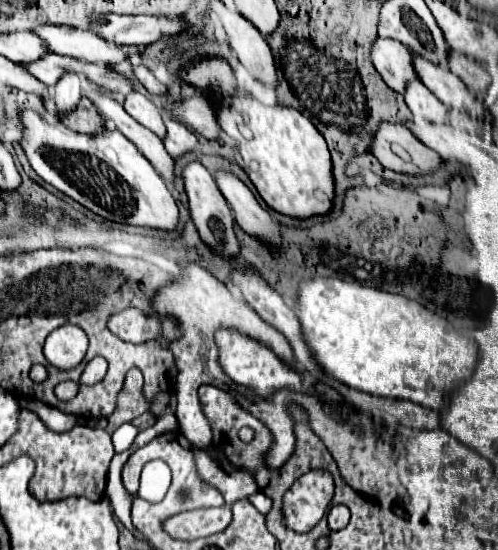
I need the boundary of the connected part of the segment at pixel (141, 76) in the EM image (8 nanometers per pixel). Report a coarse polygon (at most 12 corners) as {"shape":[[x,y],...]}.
{"shape":[[132,67],[134,77],[154,95],[166,87],[144,67]]}

